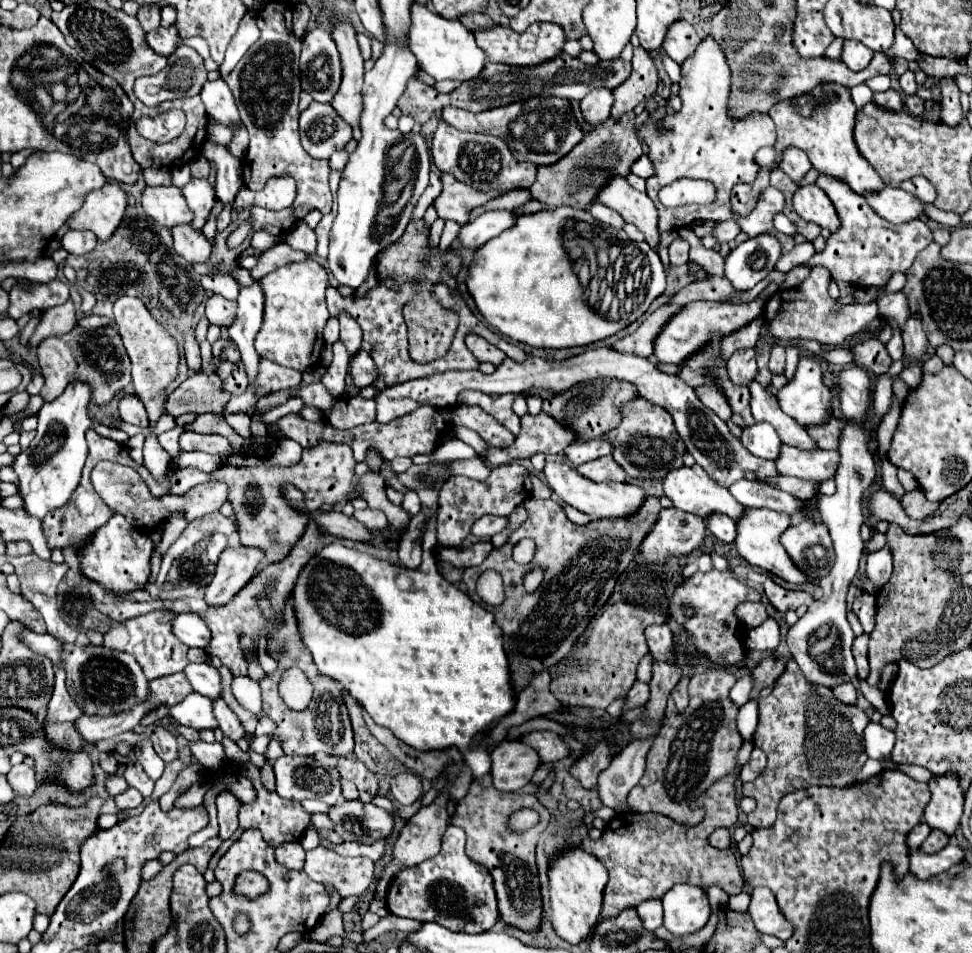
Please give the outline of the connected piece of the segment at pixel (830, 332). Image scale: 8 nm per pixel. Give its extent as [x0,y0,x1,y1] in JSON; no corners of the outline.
[764,267,878,345]

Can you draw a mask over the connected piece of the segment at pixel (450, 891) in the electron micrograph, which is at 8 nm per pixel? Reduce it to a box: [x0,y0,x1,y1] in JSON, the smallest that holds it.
[386,825,498,933]

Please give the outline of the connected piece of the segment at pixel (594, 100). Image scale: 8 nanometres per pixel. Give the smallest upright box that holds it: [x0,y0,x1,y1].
[580,89,614,129]

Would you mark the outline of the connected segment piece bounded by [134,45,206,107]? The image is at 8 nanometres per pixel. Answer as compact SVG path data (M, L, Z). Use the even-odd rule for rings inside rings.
M188 45L168 57L168 67L152 77L136 79L134 93L148 107L158 107L168 99L198 95L206 81L204 59Z

